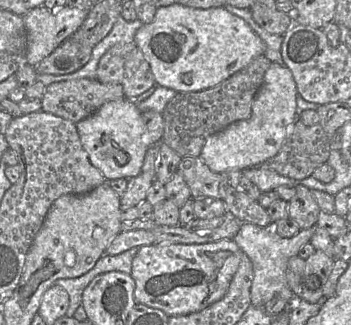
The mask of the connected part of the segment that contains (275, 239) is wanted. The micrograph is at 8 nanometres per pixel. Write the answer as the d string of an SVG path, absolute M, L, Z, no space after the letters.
M243 223L233 241L239 246L241 251L250 259L253 270L253 281L251 285L250 297L251 305L263 307L275 296L280 296L290 303L294 303L294 293L290 289L286 280L286 269L291 257L298 255L300 249L310 243L311 237L316 227L301 229L291 238L280 237L273 228L260 227L253 223Z

